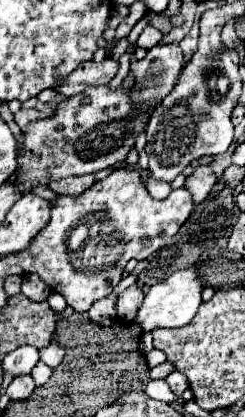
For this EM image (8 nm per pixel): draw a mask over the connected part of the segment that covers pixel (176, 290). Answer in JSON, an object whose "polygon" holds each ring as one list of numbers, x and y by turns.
{"polygon":[[192,265,188,269,180,269,180,271,172,273,168,279,150,287,134,321,144,331,152,331,156,327,182,327,186,323,190,323,192,317,196,315,196,311,202,303,202,289,204,289,204,285,200,285,200,277,196,277,196,265]]}

